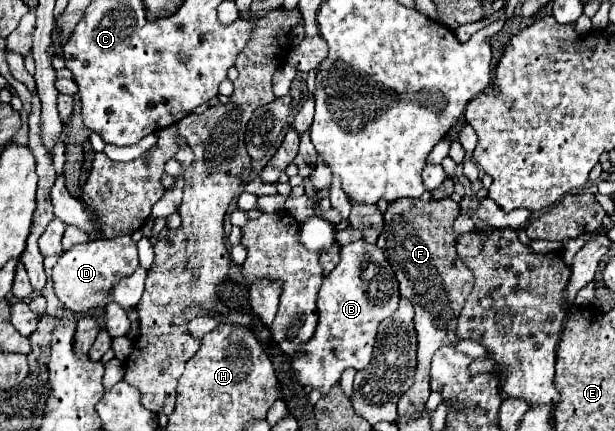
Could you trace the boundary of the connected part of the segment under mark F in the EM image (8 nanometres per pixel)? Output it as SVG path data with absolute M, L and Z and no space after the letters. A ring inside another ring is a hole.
M402 198L388 206L384 212L384 228L378 236L376 246L384 250L398 282L400 296L412 300L414 304L414 328L418 334L418 366L416 378L410 390L398 402L398 414L414 414L426 404L430 396L430 360L434 352L442 346L458 344L454 336L454 324L466 296L472 290L474 276L456 256L456 238L452 224L458 218L460 204L452 198L444 200L420 200Z

